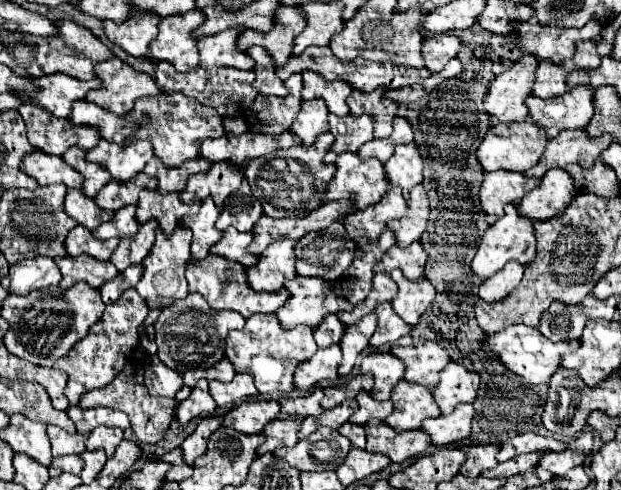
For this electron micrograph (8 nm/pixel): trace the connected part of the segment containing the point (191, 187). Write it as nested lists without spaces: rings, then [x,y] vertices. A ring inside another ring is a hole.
[[[211,165],[209,171],[189,177],[179,199],[183,203],[191,203],[193,199],[203,201],[205,197],[211,197],[215,205],[221,207],[225,199],[239,189],[239,181],[243,181],[243,169],[239,169],[239,173],[231,173],[227,165]]]

